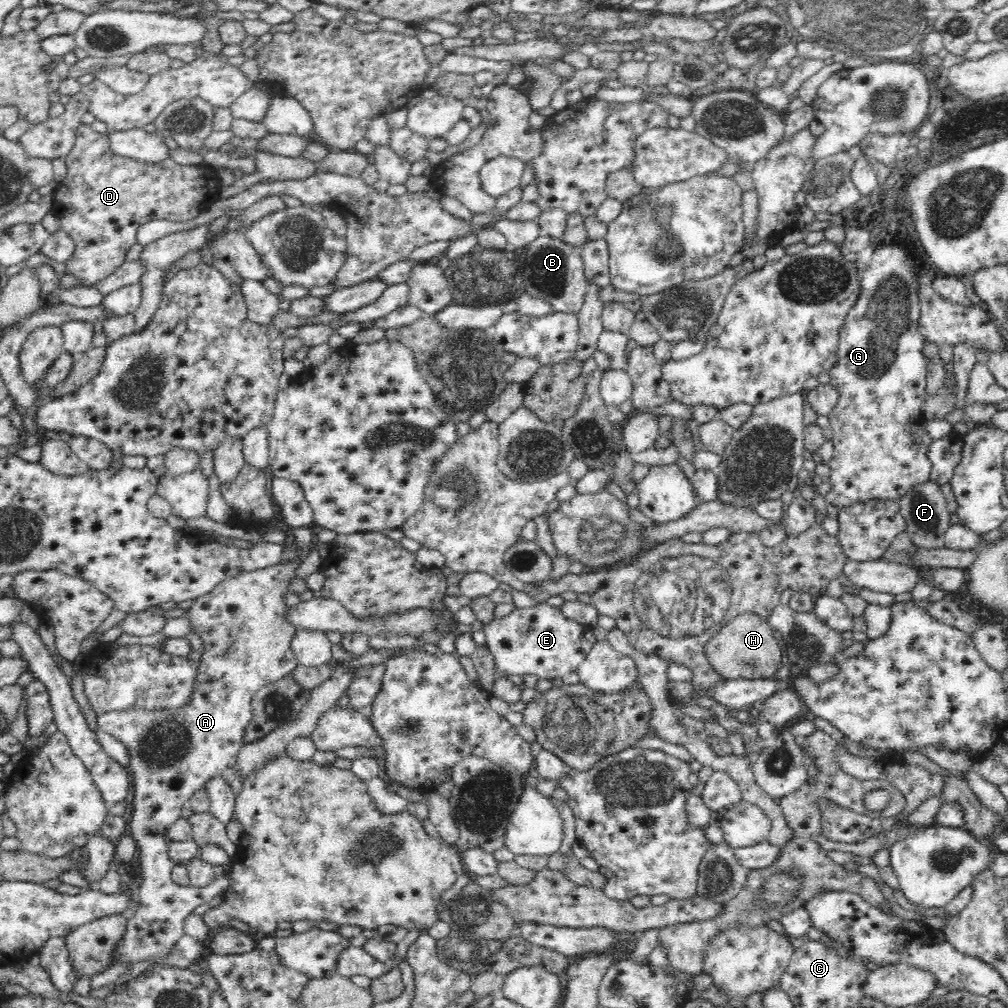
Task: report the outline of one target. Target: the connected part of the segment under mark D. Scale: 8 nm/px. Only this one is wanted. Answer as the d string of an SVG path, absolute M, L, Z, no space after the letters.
M80 124L75 130L74 146L65 156L65 162L67 174L52 193L52 211L58 217L60 228L76 244L72 258L66 262L66 274L74 276L80 287L96 287L124 264L128 252L136 244L136 231L142 224L156 219L188 222L220 198L221 180L213 166L204 162L177 165L172 160L158 165L144 165L133 158L117 155L110 148L109 133L95 132L88 124Z

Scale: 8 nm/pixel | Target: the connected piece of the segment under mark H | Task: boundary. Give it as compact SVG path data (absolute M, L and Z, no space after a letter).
M754 613L739 614L728 624L721 626L720 630L706 643L704 654L710 666L724 679L770 679L784 664L782 643L775 630L767 620Z

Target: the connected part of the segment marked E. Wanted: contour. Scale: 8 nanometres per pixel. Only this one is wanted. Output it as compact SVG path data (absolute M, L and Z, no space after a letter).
M547 602L530 608L513 608L505 617L492 617L483 625L486 645L494 656L495 670L502 675L534 674L553 680L577 672L591 648L597 643L591 626L566 618L561 607Z

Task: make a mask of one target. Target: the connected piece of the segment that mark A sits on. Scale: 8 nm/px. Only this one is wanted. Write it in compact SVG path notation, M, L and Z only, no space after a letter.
M297 557L287 563L282 562L280 564L268 566L268 568L242 573L234 578L228 578L224 580L224 582L220 582L218 586L215 586L215 589L212 590L212 592L196 598L190 608L186 609L183 617L188 621L188 624L191 626L191 630L200 636L200 640L202 640L204 648L202 648L201 659L197 662L197 673L193 682L191 695L185 703L181 703L177 707L160 707L152 710L133 706L124 710L111 710L110 712L106 712L104 714L97 714L98 727L103 732L114 736L116 740L122 742L122 745L126 747L126 753L128 753L127 770L130 770L130 764L132 764L132 762L136 762L136 770L130 770L131 790L134 790L134 800L131 800L130 830L127 834L129 834L136 841L137 855L139 857L140 883L133 887L135 890L135 898L138 900L139 905L138 910L136 910L136 914L129 919L123 941L120 942L119 945L120 964L128 964L129 962L132 965L135 962L146 959L156 959L156 962L159 962L160 959L163 959L169 953L172 945L180 938L180 936L184 935L185 930L183 922L186 915L192 913L194 908L198 908L198 906L205 904L206 902L210 902L216 895L226 894L226 890L229 888L229 875L224 874L221 874L218 877L216 876L214 882L210 882L208 886L190 886L189 884L186 886L177 885L171 879L172 868L174 865L172 865L172 863L170 863L170 859L168 859L170 838L166 835L166 832L167 828L173 822L176 822L180 816L182 816L180 812L182 812L184 804L190 801L190 798L198 792L198 790L205 789L209 781L224 775L229 767L236 762L240 748L245 745L244 732L246 730L246 726L250 724L250 719L252 719L253 716L251 702L254 695L261 689L261 687L290 675L295 669L295 666L298 665L293 650L291 649L291 642L294 635L298 631L298 628L294 627L294 625L290 622L290 619L288 619L288 607L284 604L284 596L290 592L290 584L292 584L292 580L294 580L294 578L298 578L298 568L300 568L301 564L302 560L300 560L300 557Z

